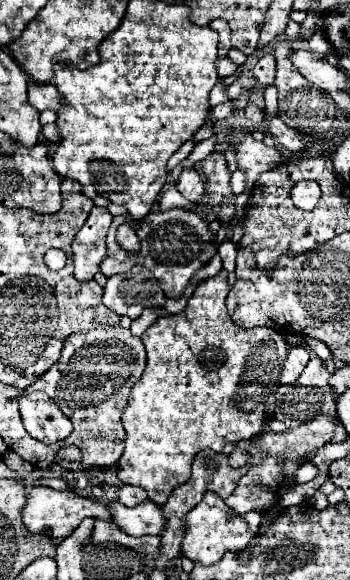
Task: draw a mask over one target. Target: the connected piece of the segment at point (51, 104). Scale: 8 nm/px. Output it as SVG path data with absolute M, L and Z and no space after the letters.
M30 80L30 86L28 86L28 102L30 104L36 104L36 110L38 112L44 112L44 110L54 110L58 112L60 110L60 92L56 86L52 84L34 84Z

